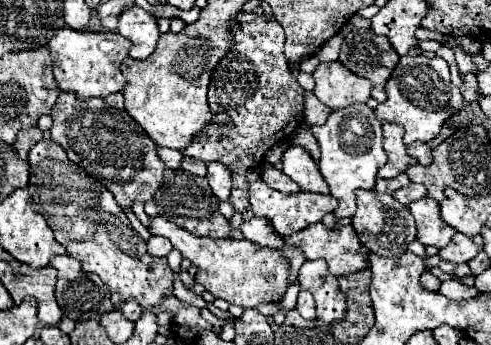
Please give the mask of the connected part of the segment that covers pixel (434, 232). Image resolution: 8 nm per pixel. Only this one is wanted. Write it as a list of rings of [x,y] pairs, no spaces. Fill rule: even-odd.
[[[421,198],[417,202],[409,204],[409,210],[417,222],[417,240],[421,244],[431,244],[435,248],[445,248],[453,234],[455,228],[447,226],[441,216],[439,216],[439,204],[431,198]]]

